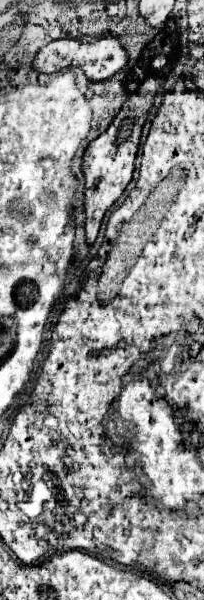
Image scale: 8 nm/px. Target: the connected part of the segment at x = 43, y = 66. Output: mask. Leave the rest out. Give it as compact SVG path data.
M101 38L97 42L79 42L79 40L55 40L47 46L41 48L41 52L37 52L35 60L31 62L33 70L37 72L59 72L65 68L81 68L87 76L87 80L105 80L109 76L113 76L115 72L119 72L121 64L125 64L127 54L125 48L119 44L117 38Z

